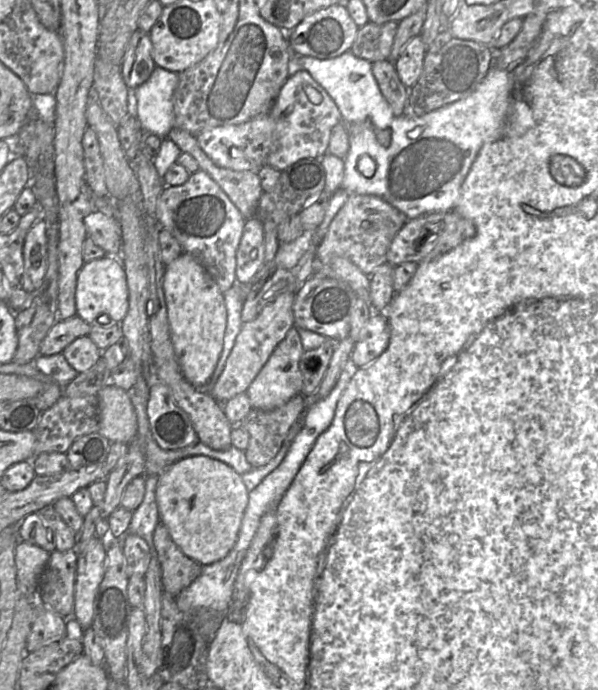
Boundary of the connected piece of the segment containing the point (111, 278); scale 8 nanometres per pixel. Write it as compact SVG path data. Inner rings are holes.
M105 256L84 263L77 276L75 304L76 315L91 326L107 327L124 319L128 311L128 286L118 258Z

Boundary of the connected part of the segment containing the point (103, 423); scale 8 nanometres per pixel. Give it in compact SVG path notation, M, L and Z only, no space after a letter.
M114 385L103 387L98 395L99 430L110 442L130 444L138 434L136 410L130 393Z

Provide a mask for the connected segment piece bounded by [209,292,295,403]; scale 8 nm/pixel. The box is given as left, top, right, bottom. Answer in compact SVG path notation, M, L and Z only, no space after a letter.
M295 293L280 294L268 304L252 321L243 323L225 368L209 393L219 403L225 403L236 395L246 392L269 357L294 326L293 303Z

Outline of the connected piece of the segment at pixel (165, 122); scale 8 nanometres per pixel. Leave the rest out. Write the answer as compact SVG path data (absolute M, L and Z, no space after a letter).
M156 66L149 79L135 88L137 117L146 134L168 138L174 127L173 95L179 75Z

